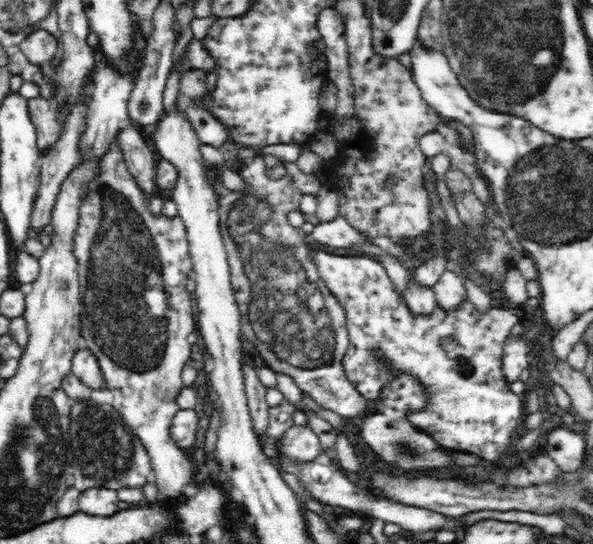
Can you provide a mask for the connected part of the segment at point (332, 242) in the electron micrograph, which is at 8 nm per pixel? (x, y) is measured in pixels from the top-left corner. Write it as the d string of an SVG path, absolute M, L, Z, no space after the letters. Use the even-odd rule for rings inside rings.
M338 214L335 218L328 222L319 222L311 229L311 237L321 243L321 245L329 245L329 247L347 247L352 248L354 244L370 243L366 236L359 233L345 217Z

